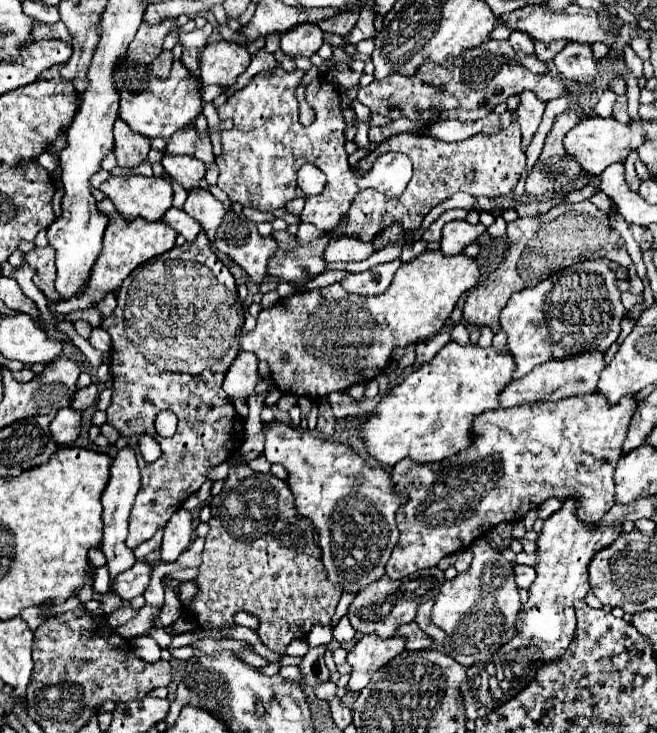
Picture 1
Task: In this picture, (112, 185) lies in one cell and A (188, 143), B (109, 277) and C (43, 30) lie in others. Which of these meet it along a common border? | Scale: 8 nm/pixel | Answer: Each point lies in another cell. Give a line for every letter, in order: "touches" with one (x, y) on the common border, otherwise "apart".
A: apart
B: touches (134, 216)
C: apart

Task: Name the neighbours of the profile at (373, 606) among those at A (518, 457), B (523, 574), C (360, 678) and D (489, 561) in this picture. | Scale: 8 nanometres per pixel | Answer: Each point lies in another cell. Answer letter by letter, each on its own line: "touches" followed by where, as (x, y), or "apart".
A: touches (411, 575)
B: apart
C: touches (379, 635)
D: touches (439, 589)

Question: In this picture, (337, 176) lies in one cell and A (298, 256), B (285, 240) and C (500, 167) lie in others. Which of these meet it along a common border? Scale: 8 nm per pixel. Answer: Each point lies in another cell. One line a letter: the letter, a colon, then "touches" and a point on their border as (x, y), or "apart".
A: touches (318, 227)
B: apart
C: touches (379, 191)

